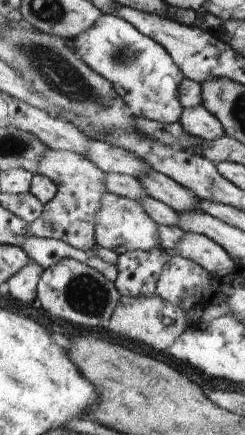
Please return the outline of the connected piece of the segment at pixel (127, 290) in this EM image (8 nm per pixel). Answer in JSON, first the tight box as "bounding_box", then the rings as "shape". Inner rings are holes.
{"bounding_box":[115,248,167,296],"shape":[[[163,248],[124,253],[118,256],[119,275],[115,285],[123,296],[155,295],[167,259]]]}

